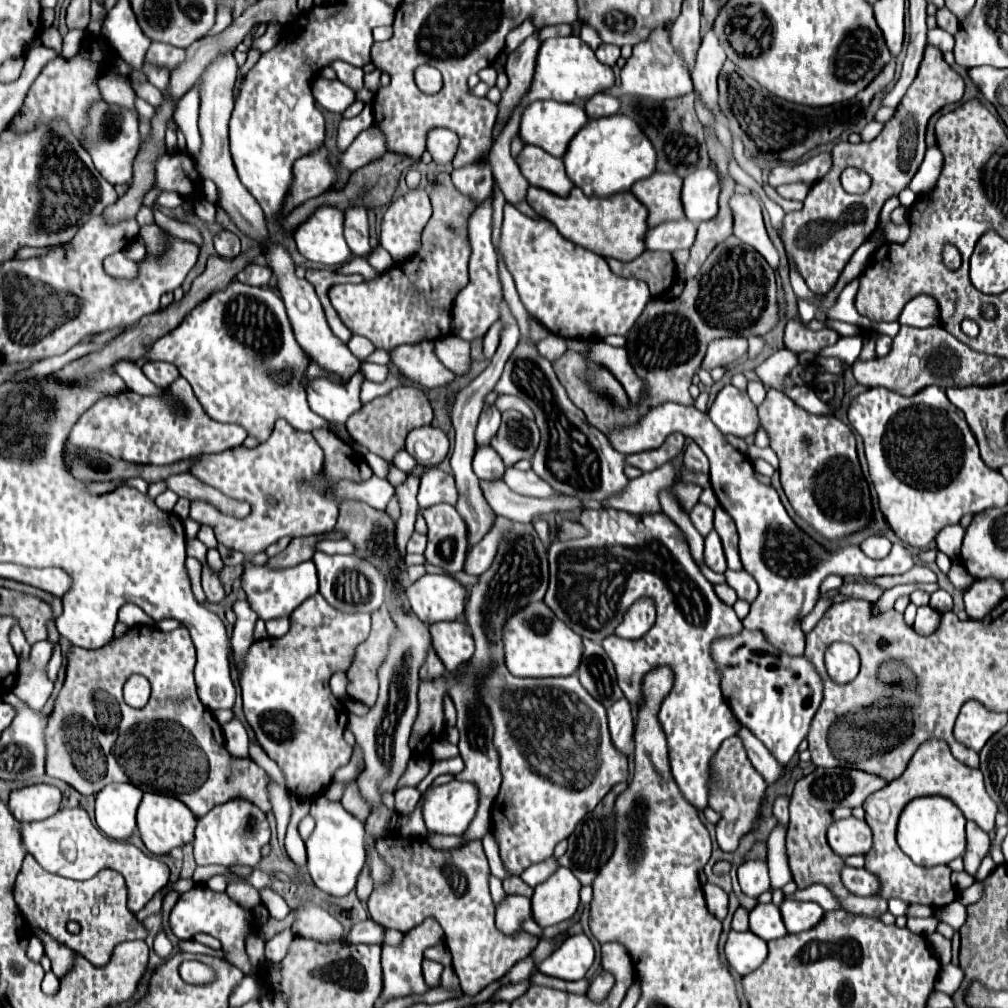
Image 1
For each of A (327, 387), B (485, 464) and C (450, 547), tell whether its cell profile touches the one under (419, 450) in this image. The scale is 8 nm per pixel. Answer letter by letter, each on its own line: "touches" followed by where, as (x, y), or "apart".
A: apart
B: apart
C: apart

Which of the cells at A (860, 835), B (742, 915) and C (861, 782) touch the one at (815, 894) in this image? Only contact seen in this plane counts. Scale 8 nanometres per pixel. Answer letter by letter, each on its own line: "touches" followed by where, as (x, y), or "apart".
A: apart
B: apart
C: touches (828, 889)

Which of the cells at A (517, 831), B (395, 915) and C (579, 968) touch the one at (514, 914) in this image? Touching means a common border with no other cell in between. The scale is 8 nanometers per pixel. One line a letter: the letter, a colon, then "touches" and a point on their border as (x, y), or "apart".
A: apart
B: touches (499, 929)
C: apart

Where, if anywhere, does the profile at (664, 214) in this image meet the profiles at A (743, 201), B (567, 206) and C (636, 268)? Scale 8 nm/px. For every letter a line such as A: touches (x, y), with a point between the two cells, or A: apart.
A: apart
B: touches (644, 205)
C: apart

